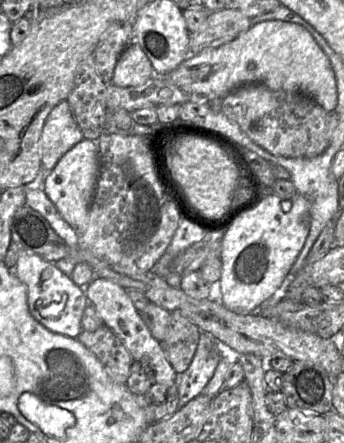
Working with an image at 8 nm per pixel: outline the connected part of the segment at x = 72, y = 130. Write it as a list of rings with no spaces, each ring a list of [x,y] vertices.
[[[67,101],[58,103],[49,113],[41,135],[41,163],[42,170],[50,172],[72,147],[82,141],[84,136],[77,125]]]

